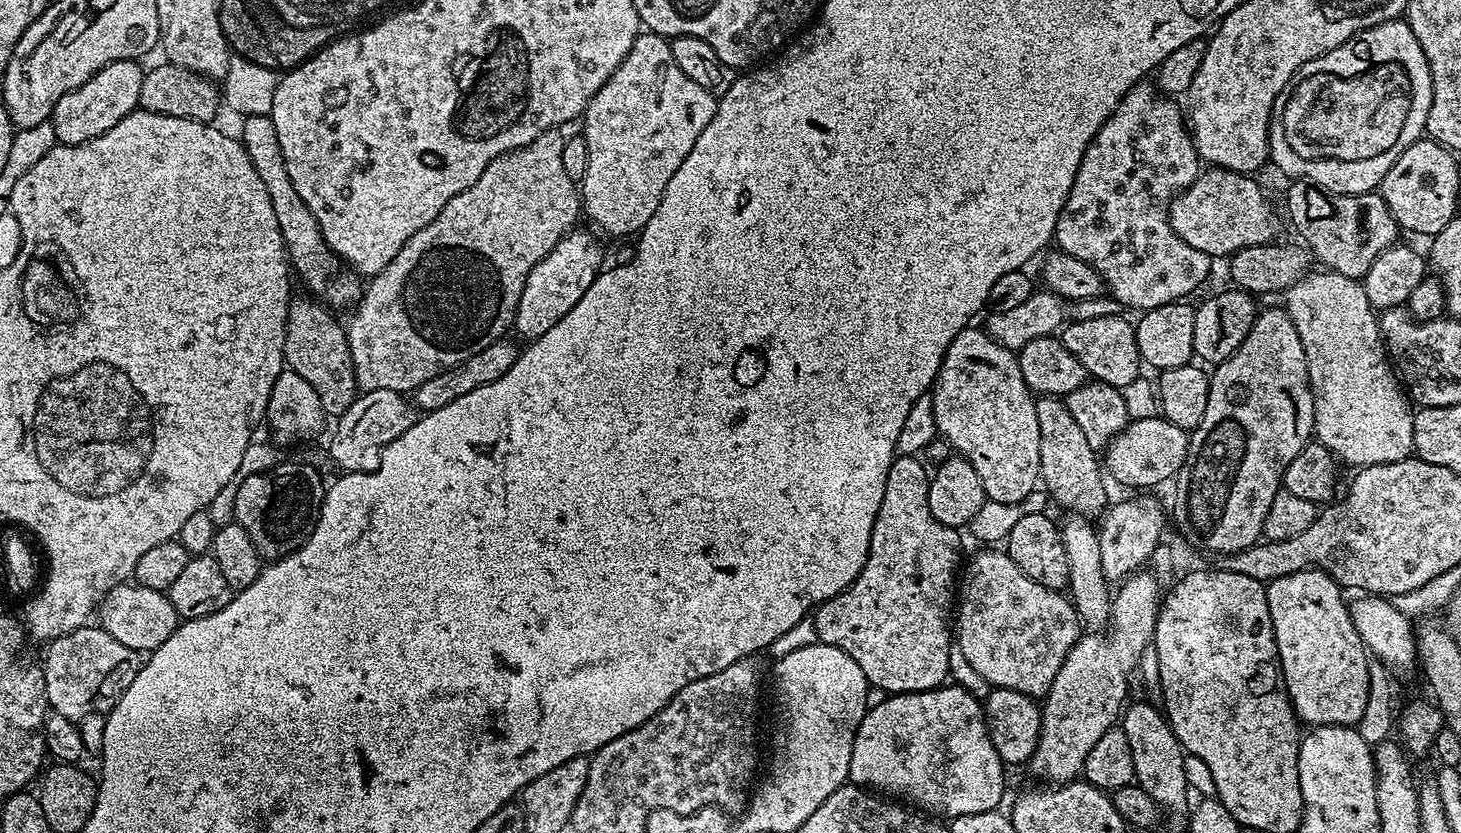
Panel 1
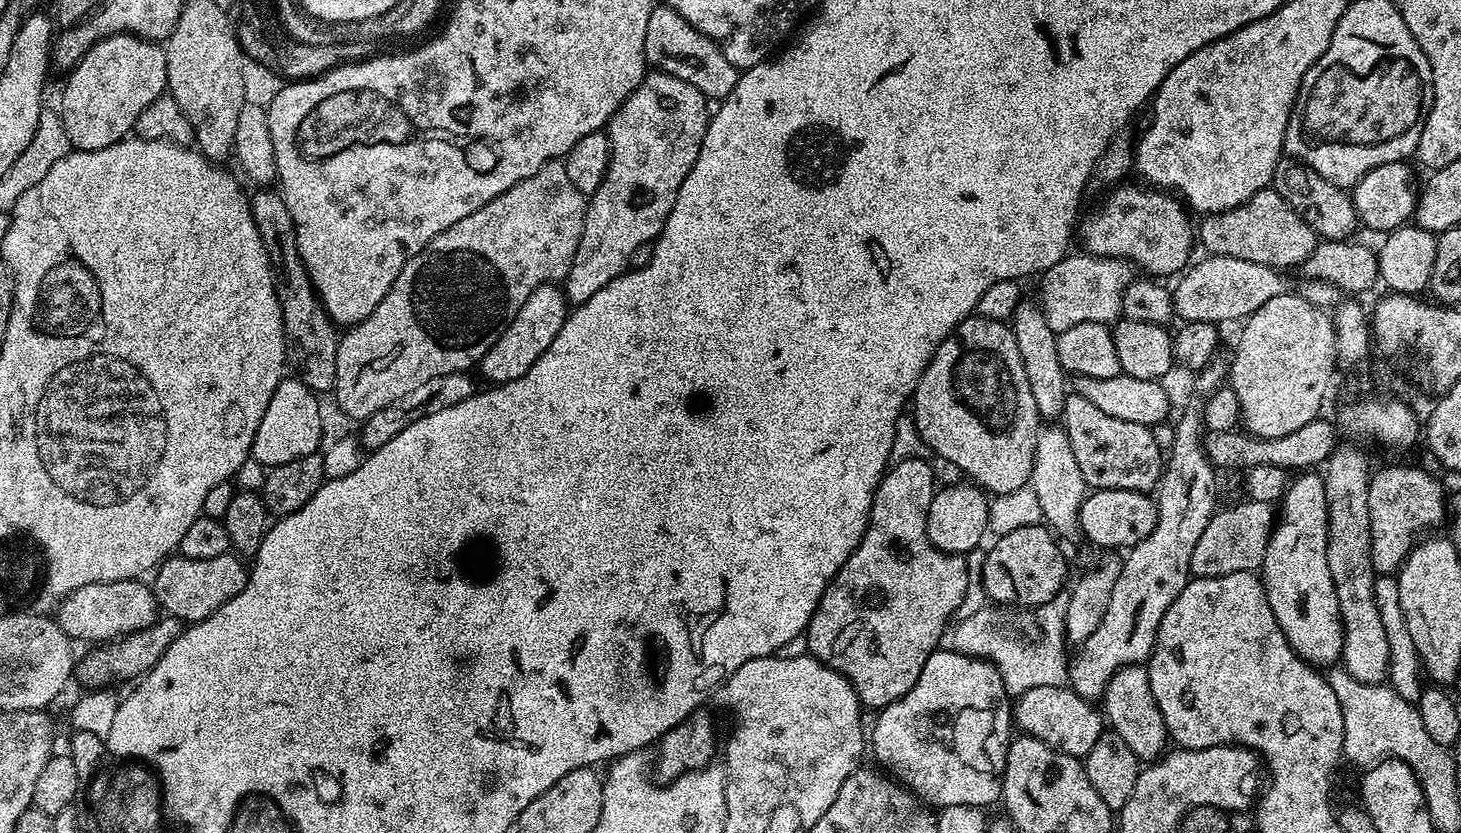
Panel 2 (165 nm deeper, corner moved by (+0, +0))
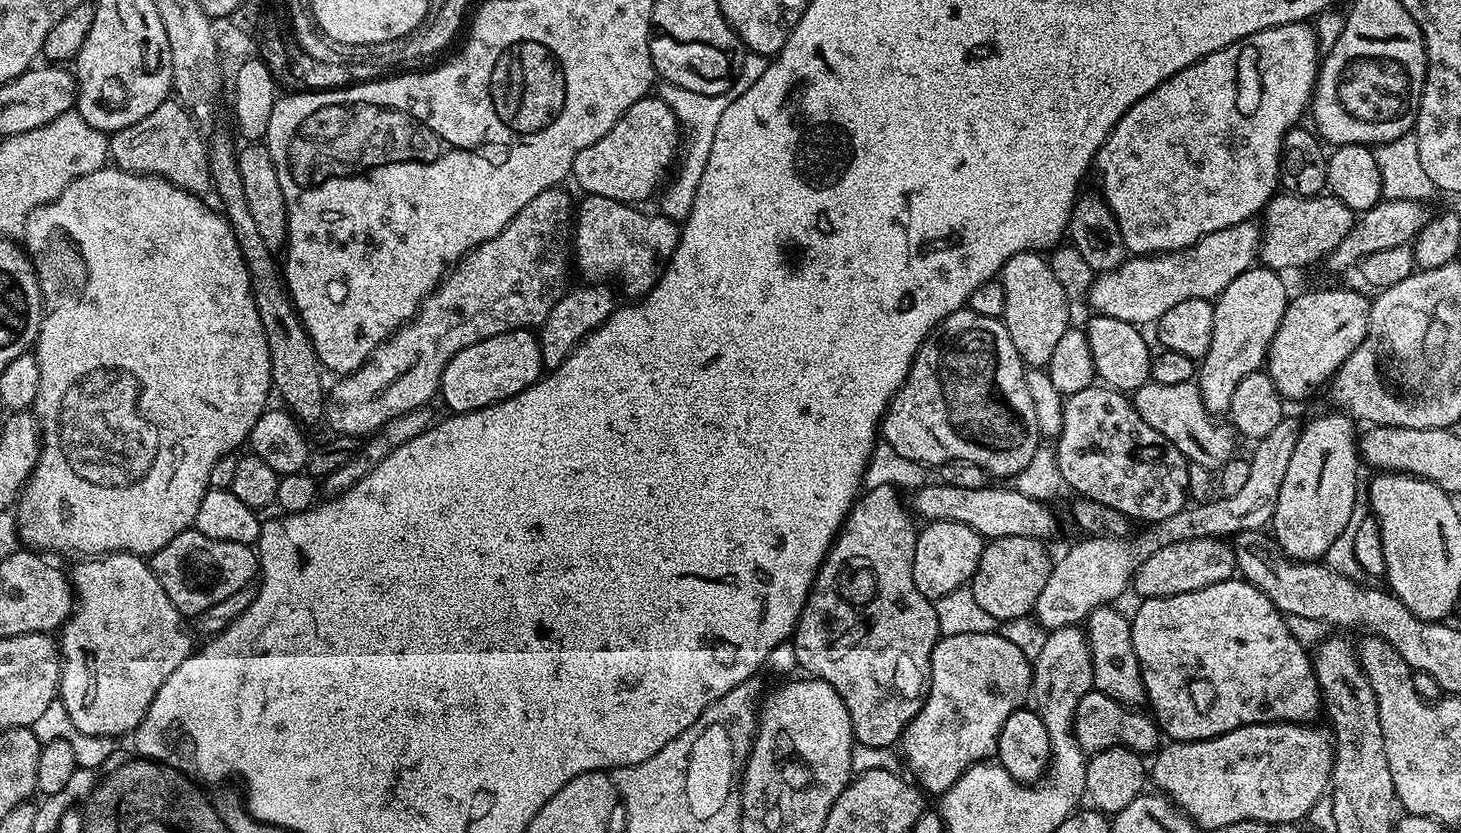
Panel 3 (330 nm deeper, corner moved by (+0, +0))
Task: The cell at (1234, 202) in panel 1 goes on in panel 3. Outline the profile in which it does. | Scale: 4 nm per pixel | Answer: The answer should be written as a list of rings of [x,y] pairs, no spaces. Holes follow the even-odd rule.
[[[1277,194],[1264,205],[1262,213],[1266,225],[1258,260],[1263,267],[1275,268],[1277,272],[1287,273],[1287,268],[1304,268],[1307,264],[1323,261],[1350,234],[1354,223],[1354,213],[1346,202],[1331,194],[1318,196],[1294,196]]]

